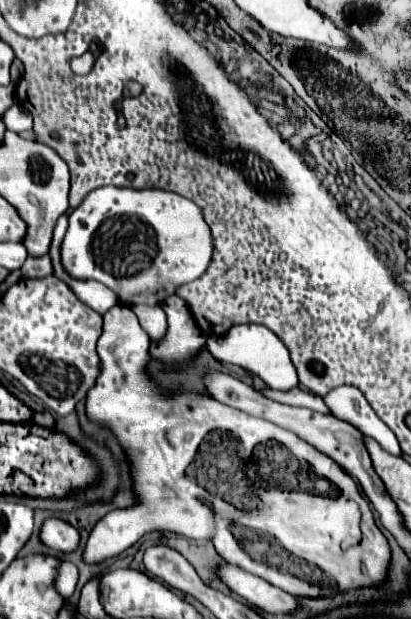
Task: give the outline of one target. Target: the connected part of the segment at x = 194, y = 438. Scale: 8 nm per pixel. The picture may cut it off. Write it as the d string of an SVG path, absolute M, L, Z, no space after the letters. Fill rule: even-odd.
M114 306L112 310L108 310L106 314L104 314L104 330L102 330L102 336L100 336L100 340L98 340L98 356L100 356L100 360L102 360L102 372L100 372L100 376L98 376L98 380L96 380L96 384L94 384L94 388L90 388L90 392L88 392L88 402L86 402L86 412L88 412L88 416L90 416L90 420L94 420L94 422L102 422L102 424L108 424L112 430L114 430L114 434L118 436L118 440L120 440L120 444L126 448L126 452L128 452L128 456L130 456L130 462L132 462L132 476L134 476L134 480L136 480L136 486L134 486L134 490L136 490L136 494L138 494L138 498L140 498L140 504L138 506L134 506L134 508L126 508L126 510L114 510L114 512L110 512L108 516L104 516L92 530L90 530L90 536L88 536L88 542L86 542L86 548L84 548L84 552L82 552L82 560L86 562L86 564L100 564L100 562L104 562L104 560L108 560L108 558L114 558L114 556L118 556L120 552L124 552L126 548L130 548L136 540L140 540L140 536L142 534L146 534L146 532L152 532L152 530L170 530L170 532L176 532L176 534L182 534L182 536L186 536L186 538L192 538L192 540L210 540L212 544L214 544L214 548L216 548L216 552L228 562L228 564L234 564L234 566L240 566L242 570L248 570L250 574L256 574L256 576L260 576L260 578L264 578L266 582L270 582L272 586L276 586L276 588L282 588L282 590L286 590L286 592L290 592L290 594L294 594L294 596L300 596L300 598L326 598L326 596L330 596L328 592L326 592L326 588L338 588L340 592L350 592L350 590L358 590L358 588L380 588L380 586L384 586L386 582L388 582L388 576L390 576L390 562L392 562L392 548L390 548L390 544L388 544L388 540L386 540L386 536L380 532L380 528L376 526L376 522L374 522L374 516L372 516L372 510L370 510L370 504L368 504L368 500L364 498L364 532L362 532L362 510L360 510L360 502L362 502L362 494L360 494L360 490L358 490L358 486L356 486L356 482L352 480L352 476L344 470L344 468L340 468L330 456L326 456L324 452L320 452L318 448L314 448L312 444L308 444L308 442L304 442L302 438L298 438L296 434L292 434L292 432L288 432L288 430L284 430L284 428L280 428L280 426L276 426L276 424L272 424L272 422L268 422L268 420L262 420L262 418L254 418L254 416L248 416L246 412L240 412L240 410L236 410L236 408L230 408L230 406L224 406L224 404L220 404L218 400L214 400L214 398L204 398L204 396L192 396L192 394L180 394L180 396L172 396L172 398L168 398L168 396L162 396L160 392L158 392L158 388L152 384L152 380L146 376L146 372L144 372L144 366L146 366L146 362L150 360L150 356L148 356L148 344L150 344L150 338L148 338L148 334L140 328L140 324L138 324L138 318L136 318L136 314L128 308L128 306ZM258 442L262 444L262 442L278 442L280 444L280 448L284 448L284 450L288 450L294 458L298 458L300 462L306 462L308 464L308 468L310 468L310 472L314 472L316 476L322 476L322 478L332 478L332 486L336 486L338 490L340 490L340 498L338 498L338 494L332 494L332 496L322 496L322 494L312 494L312 492L306 492L306 490L298 490L298 488L288 488L288 486L284 486L284 476L280 476L278 472L280 472L280 466L278 464L274 464L274 466L270 466L268 462L264 464L264 458L266 458L266 448L258 448ZM260 470L266 470L266 472L270 472L270 476L266 476L266 478L270 478L270 480L266 480L262 474L260 474ZM356 516L360 516L360 536L358 536L358 540L354 540L354 534L356 534L356 530L354 530L354 526L352 526L352 518L356 518ZM232 526L244 526L246 530L250 530L250 532L264 532L264 534L270 534L270 536L274 536L276 538L276 542L282 546L282 548L286 548L290 554L294 554L294 556L298 556L298 558L302 558L302 560L306 560L306 562L310 562L310 564L314 564L314 566L318 566L328 578L324 578L322 580L322 586L320 584L316 584L316 586L308 586L308 580L304 580L304 578L300 578L300 576L294 576L290 570L286 570L286 568L276 568L276 566L272 566L272 564L268 564L262 556L260 558L256 558L254 554L262 554L262 552L242 552L242 538L240 536L236 536L234 532L232 532Z

